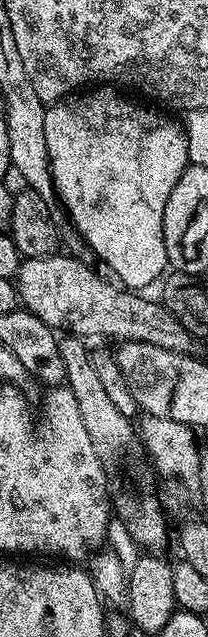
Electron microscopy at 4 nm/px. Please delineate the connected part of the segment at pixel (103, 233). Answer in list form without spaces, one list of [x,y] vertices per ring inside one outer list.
[[[92,89],[51,104],[44,112],[46,149],[59,202],[64,202],[83,242],[92,246],[125,288],[144,289],[140,287],[150,286],[169,270],[164,214],[166,201],[170,201],[170,193],[174,193],[174,185],[178,185],[178,177],[190,166],[188,137],[185,128],[167,119],[163,110],[143,107],[123,94],[127,95],[120,89]]]

